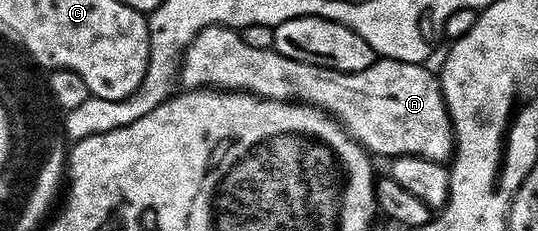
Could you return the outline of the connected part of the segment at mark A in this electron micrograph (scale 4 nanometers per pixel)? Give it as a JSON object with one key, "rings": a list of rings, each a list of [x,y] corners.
{"rings":[[[212,24],[203,28],[188,44],[178,61],[178,80],[185,89],[210,88],[230,92],[250,92],[264,100],[303,102],[320,108],[338,121],[341,128],[364,149],[376,156],[421,156],[441,162],[447,161],[454,151],[452,125],[448,118],[448,107],[440,92],[440,82],[435,71],[424,64],[377,58],[366,70],[339,72],[333,68],[319,68],[317,64],[304,64],[280,56],[272,48],[258,50],[246,46],[243,35],[237,29],[223,24]]]}

